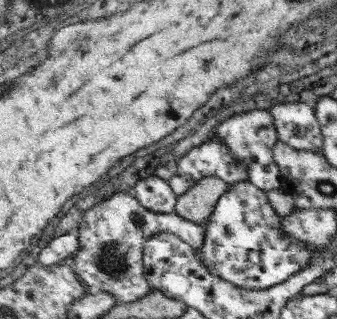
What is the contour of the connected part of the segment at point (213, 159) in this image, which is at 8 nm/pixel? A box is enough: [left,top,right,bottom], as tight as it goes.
[171,138,250,197]

